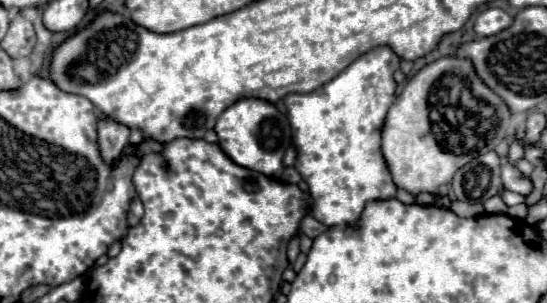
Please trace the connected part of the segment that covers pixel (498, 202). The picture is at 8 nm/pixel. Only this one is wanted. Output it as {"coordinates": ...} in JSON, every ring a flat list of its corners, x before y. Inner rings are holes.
{"coordinates":[[494,195,494,197,490,197,488,201,484,201,484,211,486,211,486,213,506,213,508,207,506,207,504,201,500,199,500,195]]}

